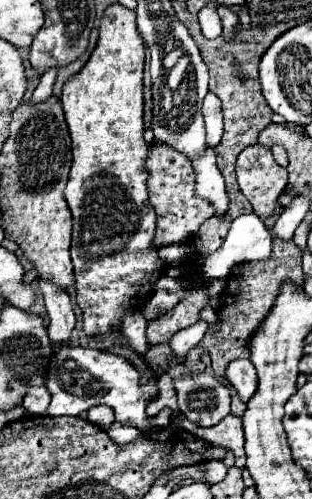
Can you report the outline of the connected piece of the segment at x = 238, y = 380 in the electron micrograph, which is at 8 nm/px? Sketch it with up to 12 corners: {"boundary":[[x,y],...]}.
{"boundary":[[249,359],[231,361],[225,377],[249,401],[257,389],[257,373]]}

